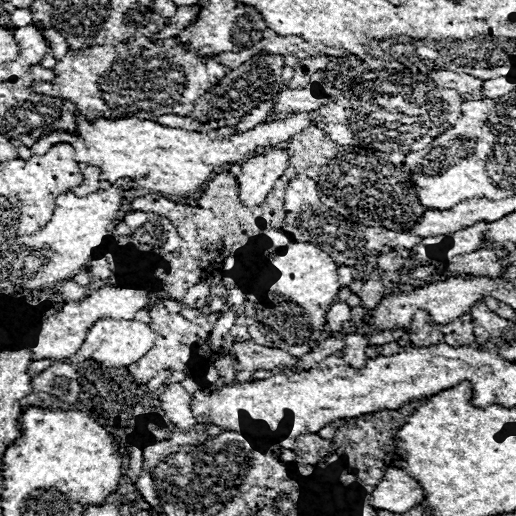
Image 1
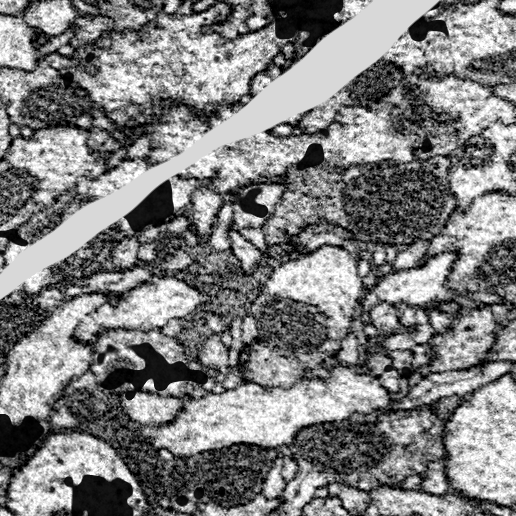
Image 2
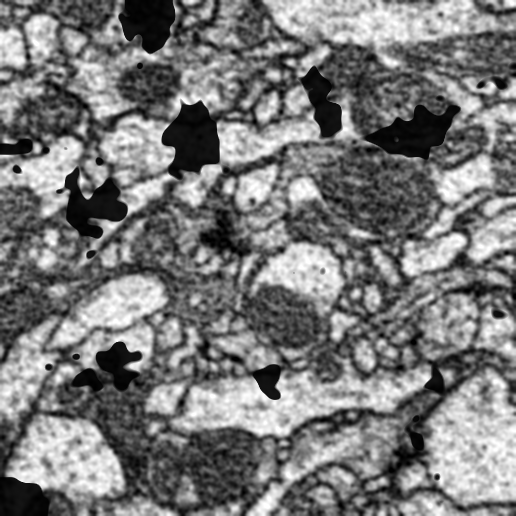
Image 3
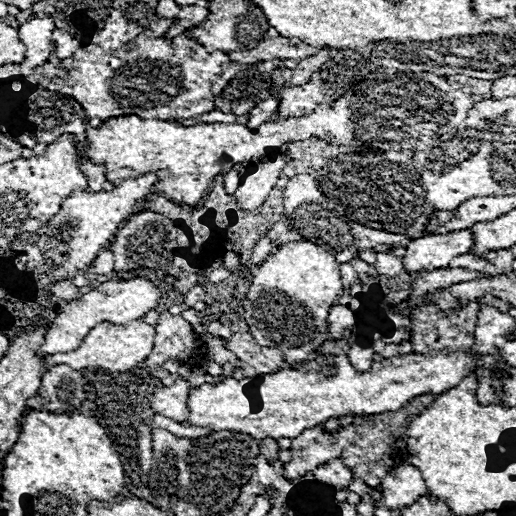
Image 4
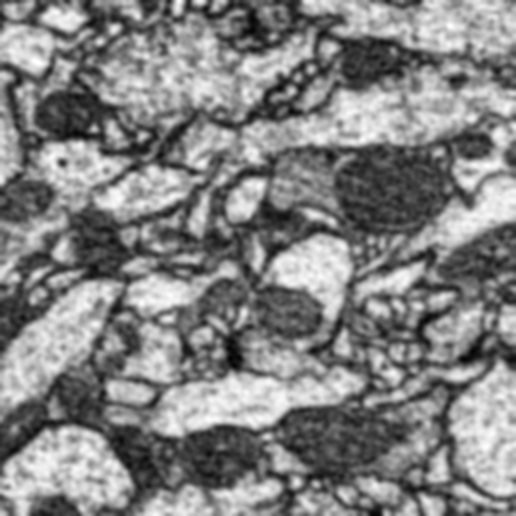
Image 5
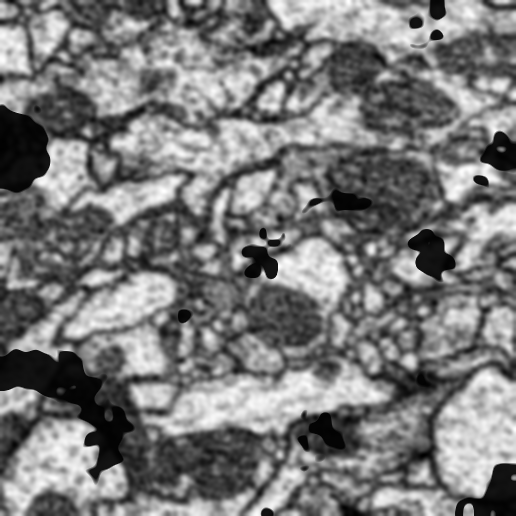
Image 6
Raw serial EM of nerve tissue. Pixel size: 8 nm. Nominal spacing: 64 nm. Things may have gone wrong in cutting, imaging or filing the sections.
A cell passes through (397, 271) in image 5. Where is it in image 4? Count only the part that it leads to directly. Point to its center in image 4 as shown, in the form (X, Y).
(427, 253)

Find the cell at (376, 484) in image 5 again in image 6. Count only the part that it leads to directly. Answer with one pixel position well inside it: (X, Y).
(433, 510)

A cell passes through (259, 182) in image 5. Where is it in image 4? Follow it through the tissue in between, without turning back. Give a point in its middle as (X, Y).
(257, 181)

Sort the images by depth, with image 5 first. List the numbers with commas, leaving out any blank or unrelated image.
5, 2, 6, 3, 4, 1

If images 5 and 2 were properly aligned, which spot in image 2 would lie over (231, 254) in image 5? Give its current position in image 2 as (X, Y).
(238, 263)

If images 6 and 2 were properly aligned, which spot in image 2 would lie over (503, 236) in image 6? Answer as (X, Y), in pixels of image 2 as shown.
(511, 247)

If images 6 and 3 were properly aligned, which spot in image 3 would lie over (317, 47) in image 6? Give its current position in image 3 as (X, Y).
(317, 47)

